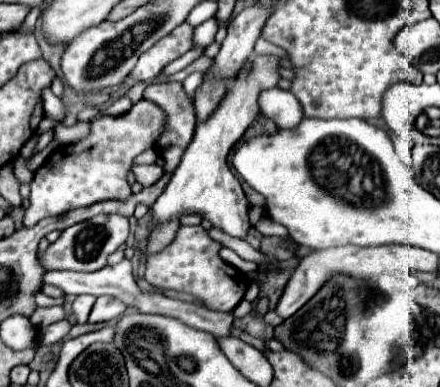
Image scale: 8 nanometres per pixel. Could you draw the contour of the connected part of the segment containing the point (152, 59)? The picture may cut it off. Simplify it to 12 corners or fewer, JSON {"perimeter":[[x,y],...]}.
{"perimeter":[[186,22],[146,50],[130,78],[152,80],[192,48]]}

